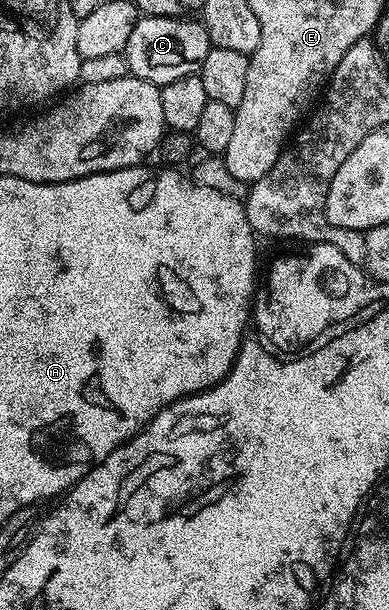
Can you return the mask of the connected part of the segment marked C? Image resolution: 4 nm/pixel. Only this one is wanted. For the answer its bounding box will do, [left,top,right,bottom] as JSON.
[122,16,214,86]

